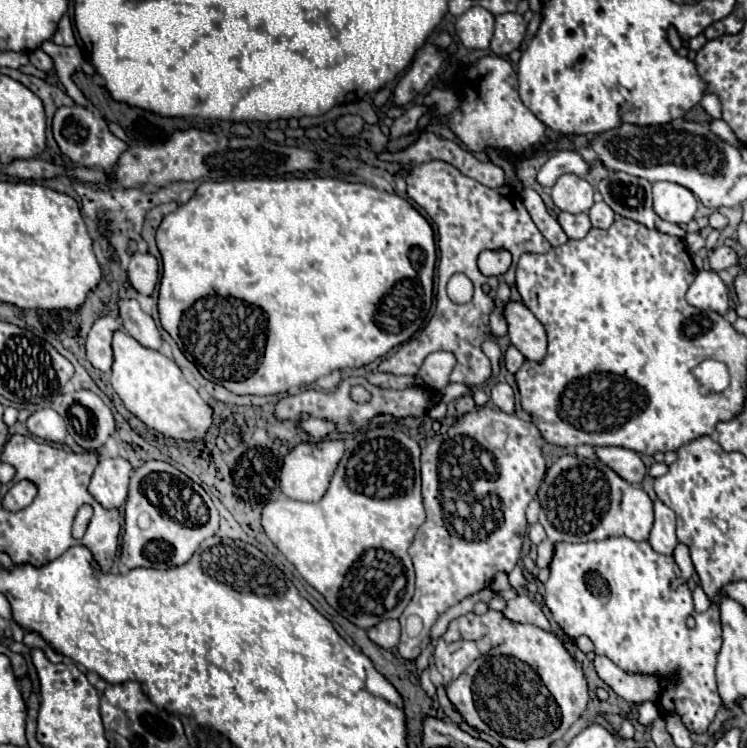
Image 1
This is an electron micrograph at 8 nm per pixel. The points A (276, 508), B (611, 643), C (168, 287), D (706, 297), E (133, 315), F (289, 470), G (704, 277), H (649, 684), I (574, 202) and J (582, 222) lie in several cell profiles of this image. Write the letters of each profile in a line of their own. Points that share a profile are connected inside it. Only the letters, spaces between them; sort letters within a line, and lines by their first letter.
A
B
C
D G
E
F
H
I
J

